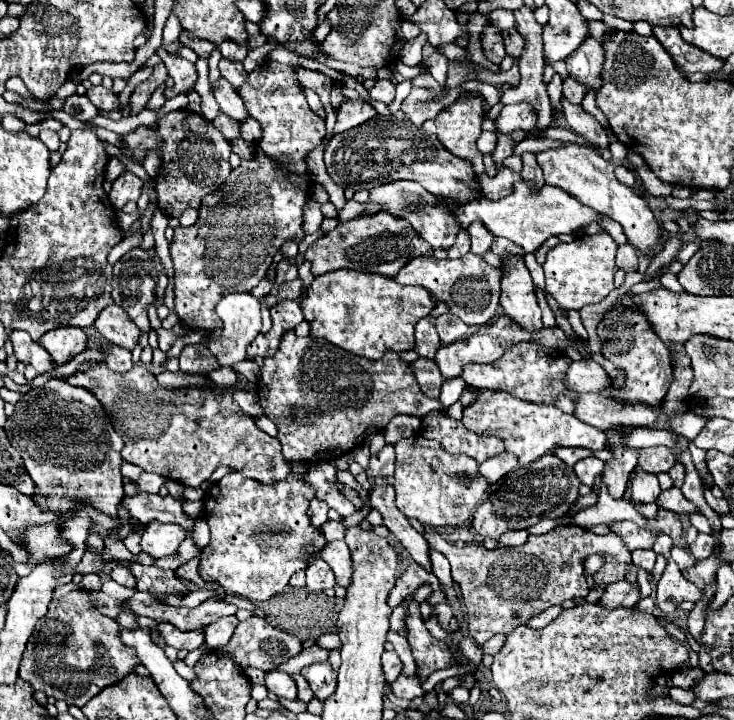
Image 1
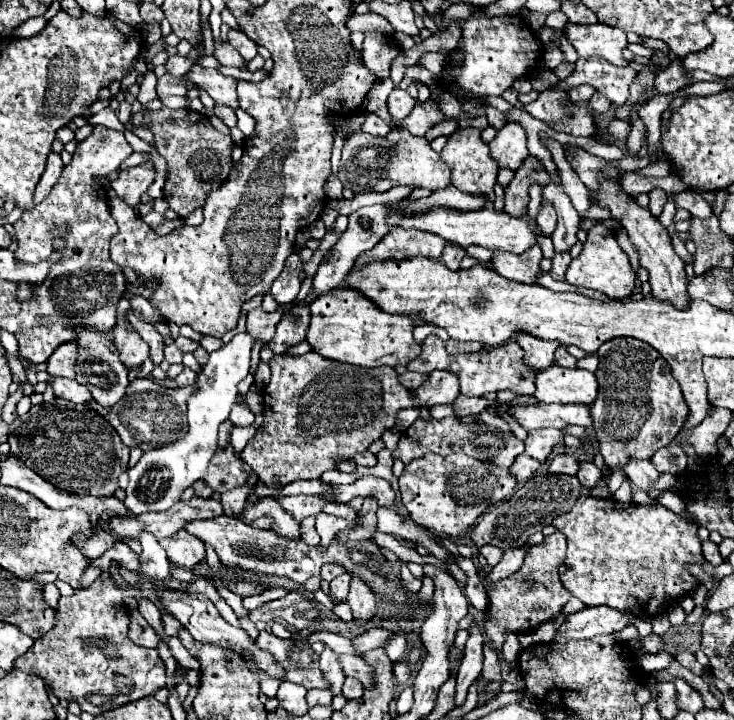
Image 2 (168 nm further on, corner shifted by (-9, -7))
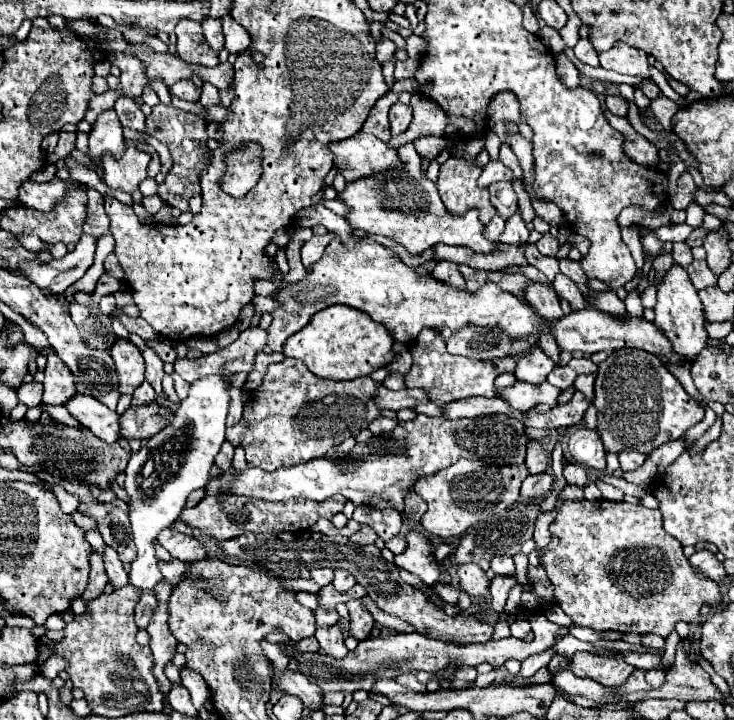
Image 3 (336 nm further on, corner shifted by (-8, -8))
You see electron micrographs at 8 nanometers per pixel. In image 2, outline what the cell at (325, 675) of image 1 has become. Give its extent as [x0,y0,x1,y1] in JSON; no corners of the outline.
[319,646,345,694]

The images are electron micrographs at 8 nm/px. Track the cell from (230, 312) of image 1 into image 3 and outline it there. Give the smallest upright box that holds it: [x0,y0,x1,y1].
[124,375,232,589]

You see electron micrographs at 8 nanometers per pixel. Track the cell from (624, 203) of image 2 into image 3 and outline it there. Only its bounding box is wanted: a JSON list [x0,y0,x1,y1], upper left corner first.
[654,265,708,361]

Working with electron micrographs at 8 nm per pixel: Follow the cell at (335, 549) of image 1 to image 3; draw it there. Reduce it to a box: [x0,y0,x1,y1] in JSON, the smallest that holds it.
[346,599,374,641]

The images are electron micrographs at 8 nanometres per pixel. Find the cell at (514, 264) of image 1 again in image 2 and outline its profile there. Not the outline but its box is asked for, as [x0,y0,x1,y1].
[515,332,561,372]

